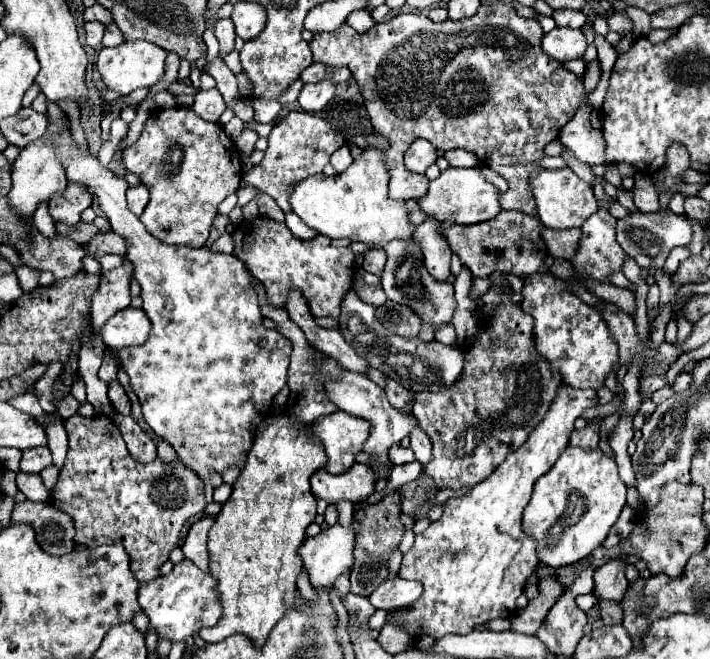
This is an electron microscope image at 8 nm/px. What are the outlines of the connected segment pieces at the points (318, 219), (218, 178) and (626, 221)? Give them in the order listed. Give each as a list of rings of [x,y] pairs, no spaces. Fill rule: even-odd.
[[[365,148],[361,160],[353,162],[343,174],[329,178],[315,174],[291,192],[291,206],[301,220],[329,238],[351,238],[351,242],[365,242],[371,248],[385,248],[391,240],[411,240],[415,226],[409,222],[409,212],[403,200],[393,200],[387,194],[389,174],[383,166],[383,150]]]
[[[181,106],[169,110],[157,108],[147,118],[139,140],[125,148],[123,162],[129,172],[139,176],[141,184],[149,186],[147,190],[151,194],[151,200],[141,216],[141,222],[147,226],[147,230],[151,230],[155,238],[167,244],[185,244],[191,248],[201,248],[205,244],[205,240],[209,238],[211,224],[217,216],[219,204],[239,188],[239,182],[243,178],[243,166],[237,148],[233,140],[225,134],[223,126],[215,122],[205,122],[191,108],[181,108]]]
[[[669,208],[659,212],[629,212],[625,218],[617,220],[617,244],[631,256],[643,270],[647,270],[647,284],[653,284],[655,278],[651,270],[663,268],[669,252],[677,246],[687,246],[693,238],[693,228],[687,216],[673,214]]]

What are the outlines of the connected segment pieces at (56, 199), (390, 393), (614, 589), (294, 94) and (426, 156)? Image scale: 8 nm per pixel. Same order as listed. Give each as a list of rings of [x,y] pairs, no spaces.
[[[69,182],[67,190],[57,192],[49,200],[49,212],[55,222],[77,224],[81,220],[81,212],[91,206],[91,192],[83,184]]]
[[[387,382],[385,392],[387,392],[387,398],[389,398],[391,406],[395,406],[395,408],[407,408],[407,410],[413,408],[415,394],[409,392],[407,388],[403,388],[399,382]]]
[[[613,558],[607,564],[603,564],[599,570],[595,570],[593,594],[603,600],[621,602],[625,596],[625,590],[629,586],[629,582],[625,578],[625,566],[627,566],[625,560]]]
[[[300,80],[295,81],[289,88],[287,88],[287,90],[285,90],[285,92],[283,92],[283,94],[281,94],[281,96],[279,96],[279,103],[284,105],[296,101],[303,85],[304,84]]]
[[[417,138],[405,152],[405,166],[411,172],[425,172],[437,160],[437,150],[423,138]]]

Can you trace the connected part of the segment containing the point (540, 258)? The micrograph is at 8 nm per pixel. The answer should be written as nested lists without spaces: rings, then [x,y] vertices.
[[[501,210],[499,216],[479,222],[479,226],[459,226],[453,222],[443,222],[441,226],[451,250],[461,258],[463,266],[467,266],[473,276],[479,278],[487,278],[493,272],[527,276],[537,272],[547,256],[547,244],[541,236],[541,220],[523,212]]]

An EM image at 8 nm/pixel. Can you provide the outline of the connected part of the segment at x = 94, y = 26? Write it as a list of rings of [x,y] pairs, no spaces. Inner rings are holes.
[[[85,22],[85,36],[87,36],[87,44],[89,44],[91,48],[101,46],[103,24],[99,24],[99,22]]]

